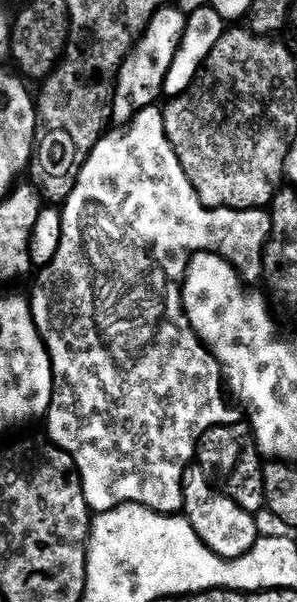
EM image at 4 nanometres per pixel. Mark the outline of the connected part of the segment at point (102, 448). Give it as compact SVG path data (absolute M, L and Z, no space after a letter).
M158 106L146 107L144 111L139 111L135 114L134 119L126 124L122 129L115 129L119 131L108 130L103 138L97 141L97 145L87 154L86 159L83 160L83 168L77 177L77 185L73 185L73 193L69 193L69 197L62 204L63 210L63 236L59 239L59 248L55 251L55 256L51 259L51 264L44 269L39 275L39 284L35 287L35 295L31 299L31 311L35 314L35 324L37 325L43 343L47 346L47 352L51 355L51 368L55 374L55 392L51 398L51 407L47 410L45 416L45 424L47 423L46 438L50 442L56 443L61 449L65 449L75 459L75 464L79 470L79 476L83 479L83 492L85 493L85 501L92 512L98 513L100 511L112 511L126 503L136 503L142 507L148 507L154 511L160 511L162 515L174 515L183 511L183 474L186 473L188 467L192 466L193 460L196 458L199 450L199 439L211 427L223 427L227 423L242 423L245 415L238 406L230 407L227 404L228 396L225 394L225 376L223 374L223 367L215 359L215 354L202 343L199 339L199 334L193 329L193 325L187 316L187 310L183 307L183 285L182 281L187 275L187 262L191 259L192 254L198 251L209 251L220 255L225 261L231 263L232 267L239 272L240 277L243 278L244 284L255 285L263 278L263 254L267 248L267 243L272 239L271 233L271 216L266 210L256 209L254 211L230 211L228 207L216 207L214 209L207 207L197 197L197 193L193 189L193 185L189 181L189 177L185 173L185 169L181 165L181 161L177 157L177 153L173 149L173 145L169 141L169 137L165 133L165 121L163 120L162 110Z

